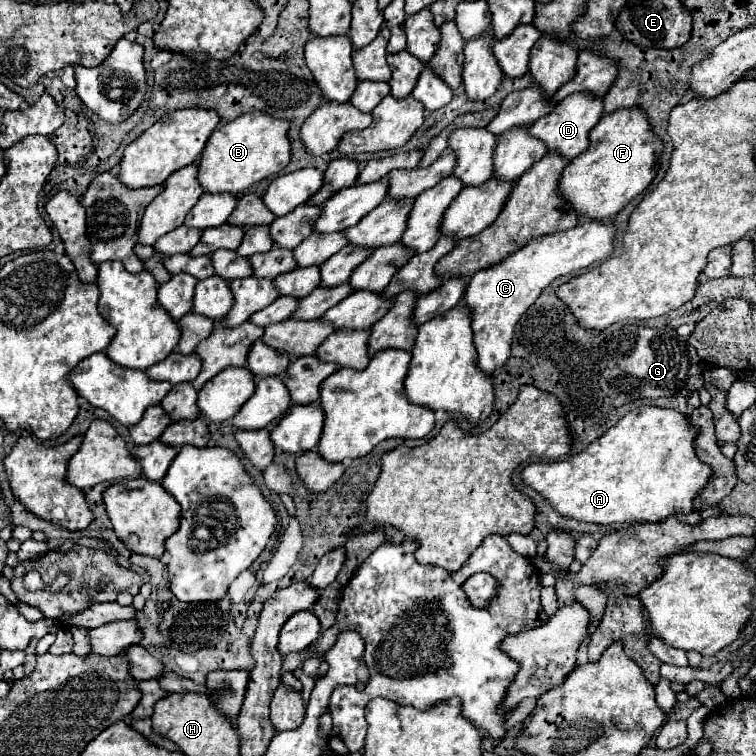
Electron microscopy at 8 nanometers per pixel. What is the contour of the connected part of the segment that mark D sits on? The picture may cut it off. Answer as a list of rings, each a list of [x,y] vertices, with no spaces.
[[[573,94],[573,96],[557,102],[555,108],[547,116],[539,118],[529,128],[529,136],[541,140],[545,144],[547,152],[559,154],[565,160],[573,160],[581,152],[587,150],[589,130],[599,122],[601,114],[603,114],[603,98],[593,98],[591,94]]]

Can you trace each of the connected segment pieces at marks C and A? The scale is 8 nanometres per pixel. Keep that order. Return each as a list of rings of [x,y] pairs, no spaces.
[[[579,220],[575,228],[535,238],[529,242],[529,246],[525,246],[525,250],[521,248],[503,262],[491,266],[489,270],[481,270],[473,278],[469,278],[463,302],[471,310],[473,344],[477,350],[477,366],[481,368],[481,372],[491,376],[507,362],[515,324],[537,300],[545,286],[549,286],[559,276],[587,268],[593,262],[605,260],[611,254],[613,232],[615,228],[609,220]]]
[[[641,406],[631,410],[629,414],[625,414],[617,426],[609,428],[601,438],[597,438],[597,442],[591,442],[583,452],[575,454],[569,460],[561,460],[561,462],[531,462],[523,472],[521,472],[521,480],[523,484],[527,484],[529,488],[537,490],[551,506],[557,514],[565,516],[565,518],[573,518],[573,520],[581,520],[581,522],[593,522],[593,524],[623,524],[623,522],[661,522],[671,514],[689,514],[693,510],[693,498],[705,488],[709,476],[711,476],[711,468],[705,466],[703,462],[699,462],[695,450],[693,450],[693,440],[695,440],[695,428],[689,424],[689,418],[683,416],[677,410],[669,410],[669,408],[657,408],[657,406]]]

